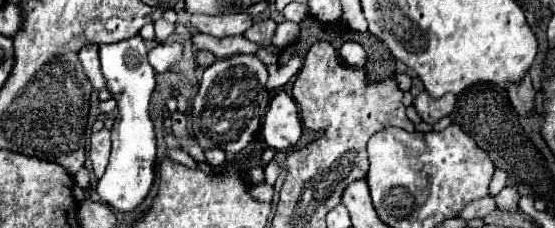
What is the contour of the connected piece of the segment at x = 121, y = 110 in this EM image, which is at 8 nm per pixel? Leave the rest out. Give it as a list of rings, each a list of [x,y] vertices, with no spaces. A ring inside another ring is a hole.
[[[140,36],[120,40],[114,44],[98,44],[98,58],[102,74],[106,78],[106,88],[118,102],[118,116],[112,128],[112,154],[104,176],[96,184],[96,192],[110,208],[120,212],[134,210],[150,192],[156,178],[156,136],[154,126],[148,116],[150,96],[154,92],[154,68],[146,58],[146,46]]]

